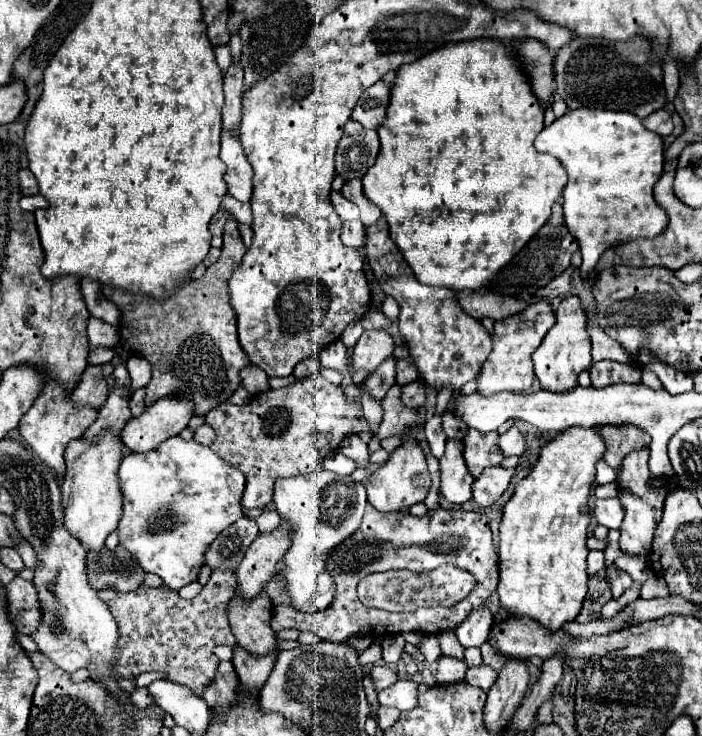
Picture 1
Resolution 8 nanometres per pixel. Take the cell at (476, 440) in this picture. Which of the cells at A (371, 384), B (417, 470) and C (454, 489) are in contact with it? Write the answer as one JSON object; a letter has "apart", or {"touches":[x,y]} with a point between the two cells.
{"A":"apart","B":"apart","C":{"touches":[465,460]}}

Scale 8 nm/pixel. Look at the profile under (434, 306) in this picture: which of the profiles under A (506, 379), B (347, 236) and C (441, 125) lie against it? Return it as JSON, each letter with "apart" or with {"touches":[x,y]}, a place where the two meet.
{"A":{"touches":[487,356]},"B":{"touches":[365,237]},"C":{"touches":[408,263]}}

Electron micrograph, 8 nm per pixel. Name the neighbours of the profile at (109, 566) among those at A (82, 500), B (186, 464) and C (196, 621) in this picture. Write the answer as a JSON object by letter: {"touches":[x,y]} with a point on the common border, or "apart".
{"A":{"touches":[97,550]},"B":{"touches":[133,558]},"C":{"touches":[120,592]}}

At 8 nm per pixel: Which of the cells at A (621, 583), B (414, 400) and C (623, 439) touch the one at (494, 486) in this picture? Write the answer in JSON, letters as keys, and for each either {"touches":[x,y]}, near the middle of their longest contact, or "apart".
{"A":"apart","B":"apart","C":"apart"}

